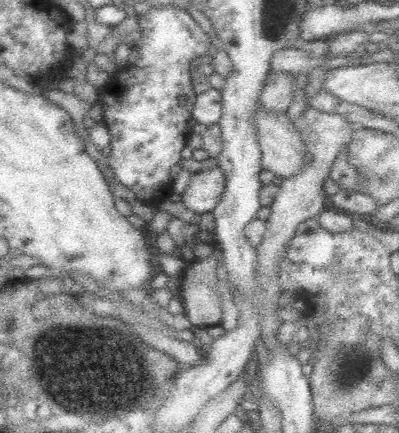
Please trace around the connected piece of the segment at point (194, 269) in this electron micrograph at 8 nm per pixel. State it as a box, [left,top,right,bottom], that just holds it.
[180,247,223,328]

